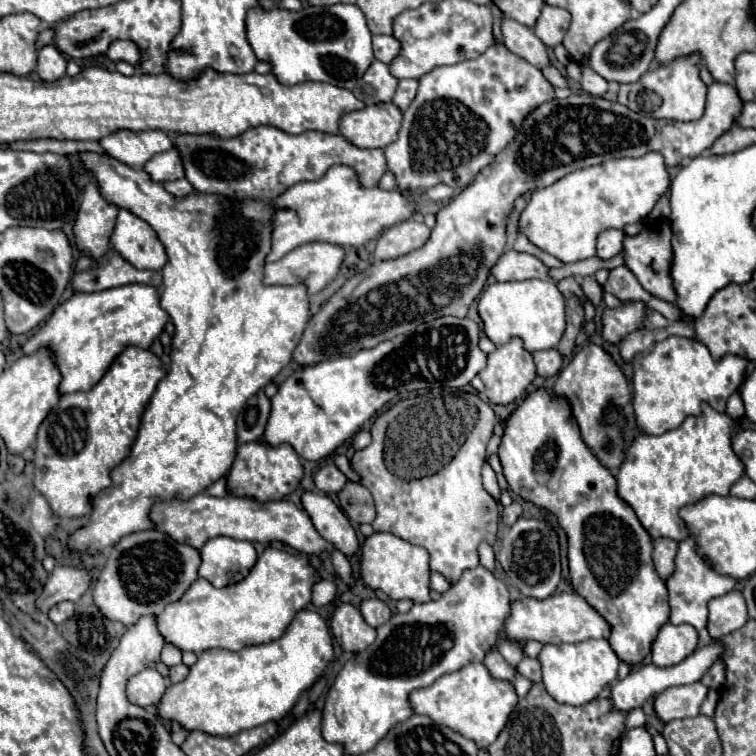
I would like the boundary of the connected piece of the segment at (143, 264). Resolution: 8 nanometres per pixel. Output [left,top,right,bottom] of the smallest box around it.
[110,210,168,270]

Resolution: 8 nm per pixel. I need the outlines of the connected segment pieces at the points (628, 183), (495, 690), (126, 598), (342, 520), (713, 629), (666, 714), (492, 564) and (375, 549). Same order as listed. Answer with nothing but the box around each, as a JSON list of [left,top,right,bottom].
[[518,152,670,264],[410,662,518,750],[94,532,200,626],[302,490,358,556],[708,590,748,640],[654,682,708,724],[478,542,496,572],[360,532,430,602]]

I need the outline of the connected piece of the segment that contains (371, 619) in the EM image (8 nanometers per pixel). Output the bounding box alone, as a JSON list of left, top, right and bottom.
[360,598,392,628]

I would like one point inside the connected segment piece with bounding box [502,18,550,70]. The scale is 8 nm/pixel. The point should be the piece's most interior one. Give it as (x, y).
(519, 39)

